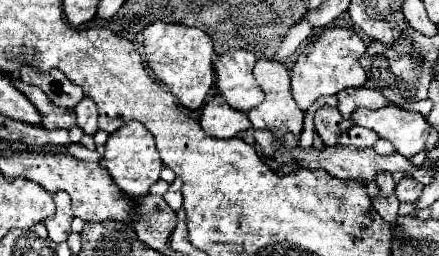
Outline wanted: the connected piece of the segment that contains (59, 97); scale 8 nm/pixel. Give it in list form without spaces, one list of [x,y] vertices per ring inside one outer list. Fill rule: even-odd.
[[[23,64],[19,70],[19,80],[41,88],[51,102],[69,110],[77,106],[79,100],[85,96],[81,86],[73,84],[67,76],[63,76],[61,70],[55,70],[55,68],[49,72],[37,72],[35,68],[29,68],[27,64]]]

